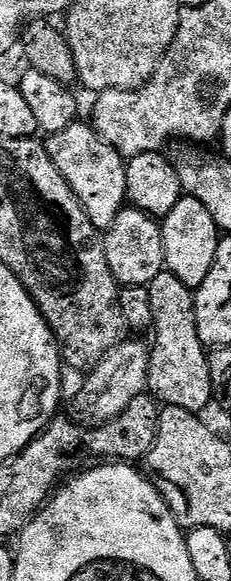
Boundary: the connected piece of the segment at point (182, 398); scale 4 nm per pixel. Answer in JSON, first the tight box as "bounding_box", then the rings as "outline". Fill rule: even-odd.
{"bounding_box":[147,271,215,413],"outline":[[[162,271],[159,276],[156,276],[147,287],[147,292],[152,307],[153,334],[155,333],[155,341],[151,343],[149,352],[148,390],[160,402],[178,402],[181,408],[189,412],[201,413],[208,405],[211,395],[214,396],[215,390],[213,388],[212,375],[209,374],[207,349],[204,343],[200,341],[196,328],[194,294],[179,278],[168,271]]]}

